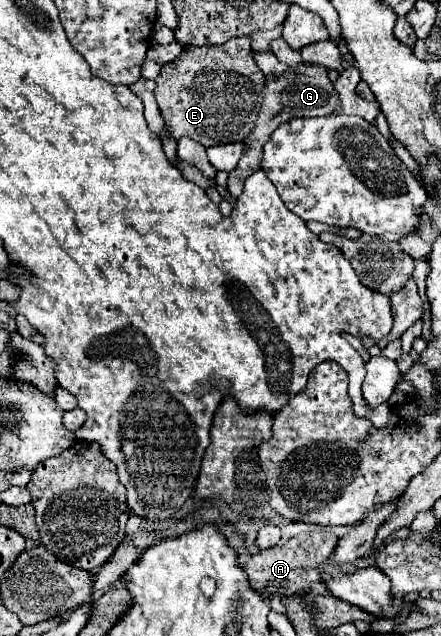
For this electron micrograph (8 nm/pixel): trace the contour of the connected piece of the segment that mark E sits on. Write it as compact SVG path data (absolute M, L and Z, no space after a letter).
M247 37L211 47L183 47L173 61L161 67L155 81L155 99L165 119L161 137L173 135L177 141L191 137L205 147L243 141L253 129L265 89L265 75L253 61Z

